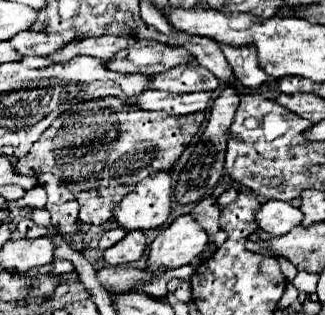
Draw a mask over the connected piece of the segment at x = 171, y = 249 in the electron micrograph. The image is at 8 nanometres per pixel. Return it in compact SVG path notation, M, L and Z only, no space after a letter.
M182 214L150 244L150 258L146 266L156 270L160 266L178 268L190 264L204 250L206 242L208 234L192 218L192 214Z

